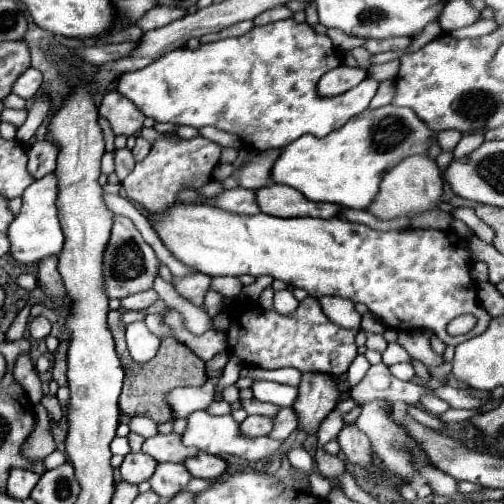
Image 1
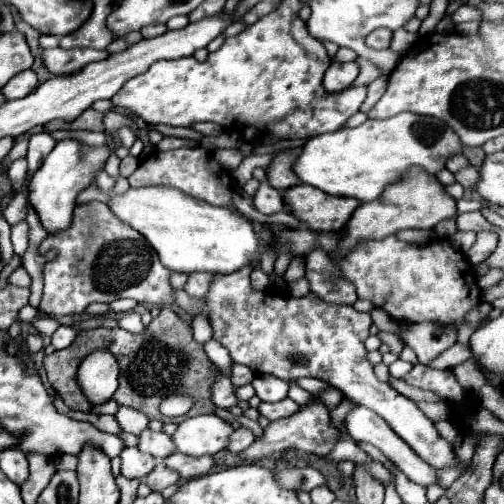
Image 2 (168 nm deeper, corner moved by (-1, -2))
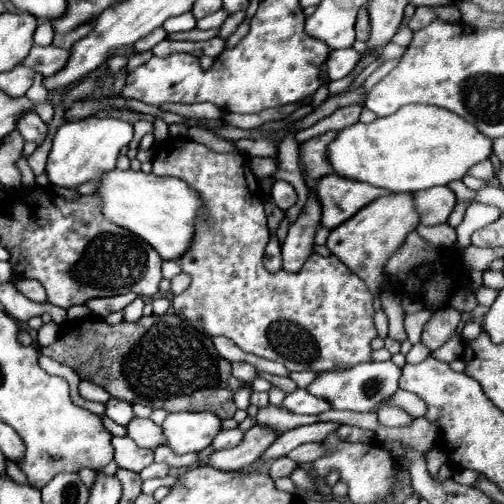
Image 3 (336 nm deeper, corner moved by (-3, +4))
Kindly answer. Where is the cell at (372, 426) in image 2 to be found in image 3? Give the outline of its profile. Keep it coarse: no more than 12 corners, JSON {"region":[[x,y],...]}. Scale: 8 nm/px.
{"region":[[392,361],[320,373],[306,391],[368,413],[398,389]]}

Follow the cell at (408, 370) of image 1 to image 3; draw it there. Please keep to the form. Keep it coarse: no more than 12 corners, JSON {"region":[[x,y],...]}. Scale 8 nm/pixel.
{"region":[[422,343],[410,349],[406,363],[420,363],[430,355]]}

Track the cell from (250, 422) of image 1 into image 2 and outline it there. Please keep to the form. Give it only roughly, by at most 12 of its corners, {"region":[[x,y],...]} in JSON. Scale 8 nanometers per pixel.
{"region":[[240,427],[230,435],[226,449],[232,453],[244,451],[252,441],[254,433]]}

